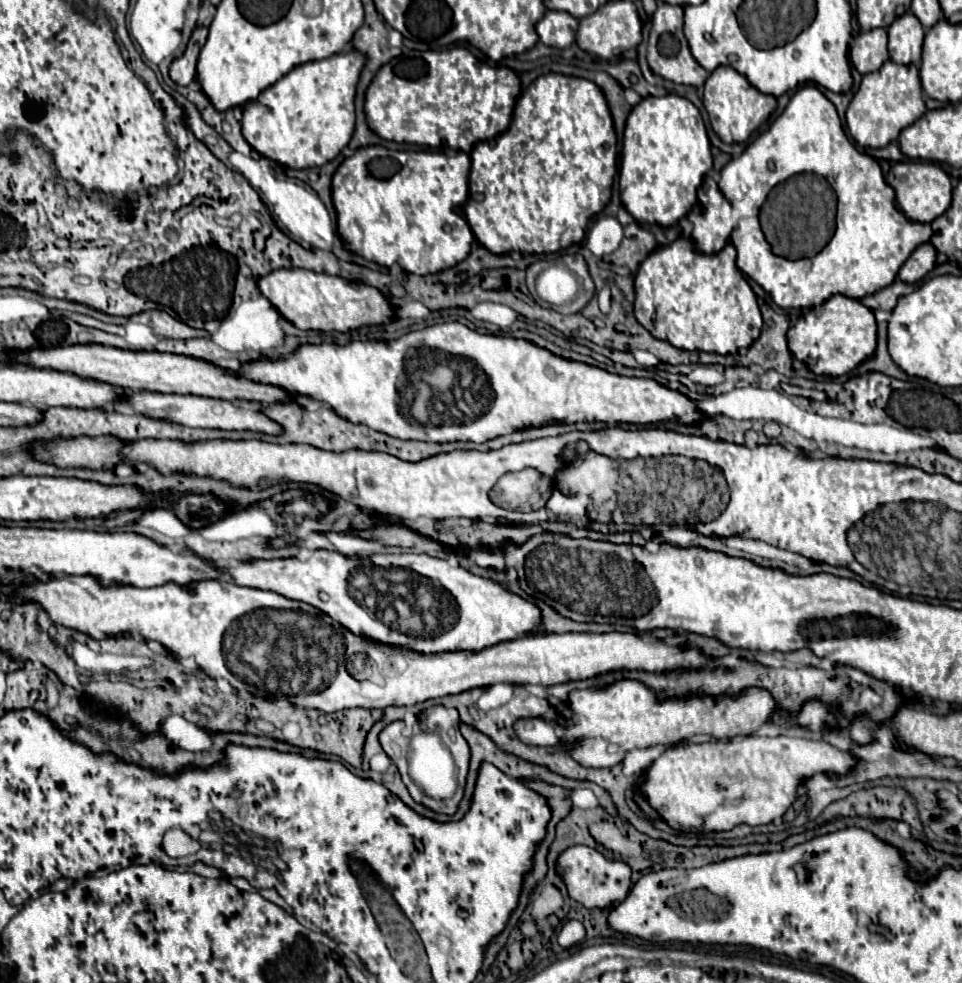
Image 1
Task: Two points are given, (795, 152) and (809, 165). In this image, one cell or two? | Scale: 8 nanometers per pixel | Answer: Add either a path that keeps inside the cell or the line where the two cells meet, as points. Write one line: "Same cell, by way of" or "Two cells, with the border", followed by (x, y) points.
Same cell, by way of (802, 159)

